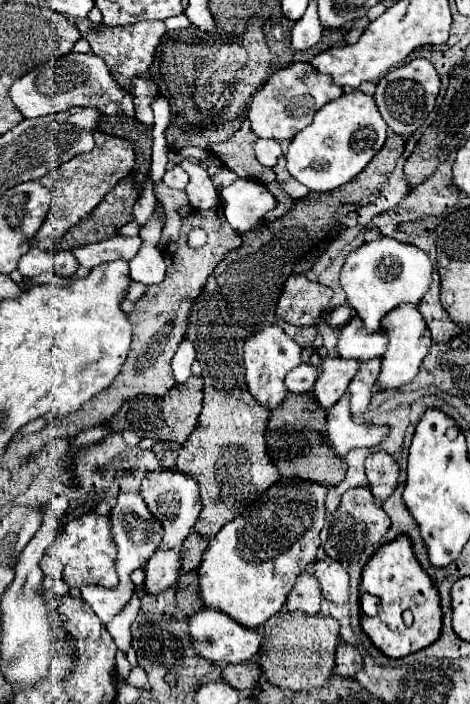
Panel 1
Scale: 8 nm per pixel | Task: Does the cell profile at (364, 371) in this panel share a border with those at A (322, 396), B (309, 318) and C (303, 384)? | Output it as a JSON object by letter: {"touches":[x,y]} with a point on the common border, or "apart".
{"A":{"touches":[352,378]},"B":"apart","C":"apart"}

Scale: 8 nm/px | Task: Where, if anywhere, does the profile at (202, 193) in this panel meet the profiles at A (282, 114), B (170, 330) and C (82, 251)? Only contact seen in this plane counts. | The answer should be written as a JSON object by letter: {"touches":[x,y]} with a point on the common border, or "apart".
{"A":"apart","B":{"touches":[204,209]},"C":"apart"}

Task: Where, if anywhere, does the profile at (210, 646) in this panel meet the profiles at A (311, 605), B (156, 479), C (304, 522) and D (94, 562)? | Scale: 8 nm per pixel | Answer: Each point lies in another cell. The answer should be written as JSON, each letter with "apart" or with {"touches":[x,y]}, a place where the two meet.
{"A":"apart","B":"apart","C":{"touches":[230,617]},"D":"apart"}

